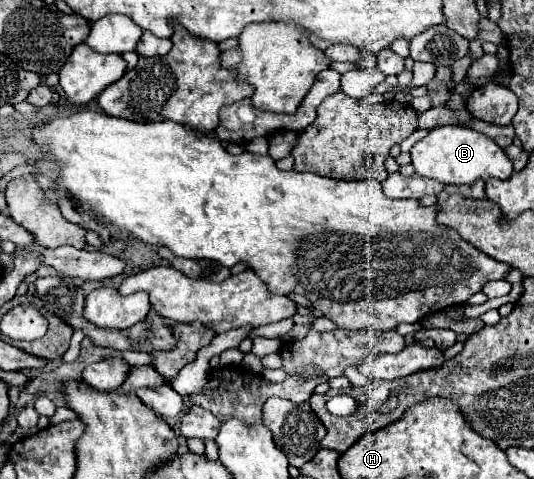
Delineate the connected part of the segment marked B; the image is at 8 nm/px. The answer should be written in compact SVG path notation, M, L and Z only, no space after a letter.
M444 125L432 129L412 149L412 165L418 175L440 181L444 185L470 185L476 179L506 179L512 175L512 161L486 135L476 133L464 125Z

